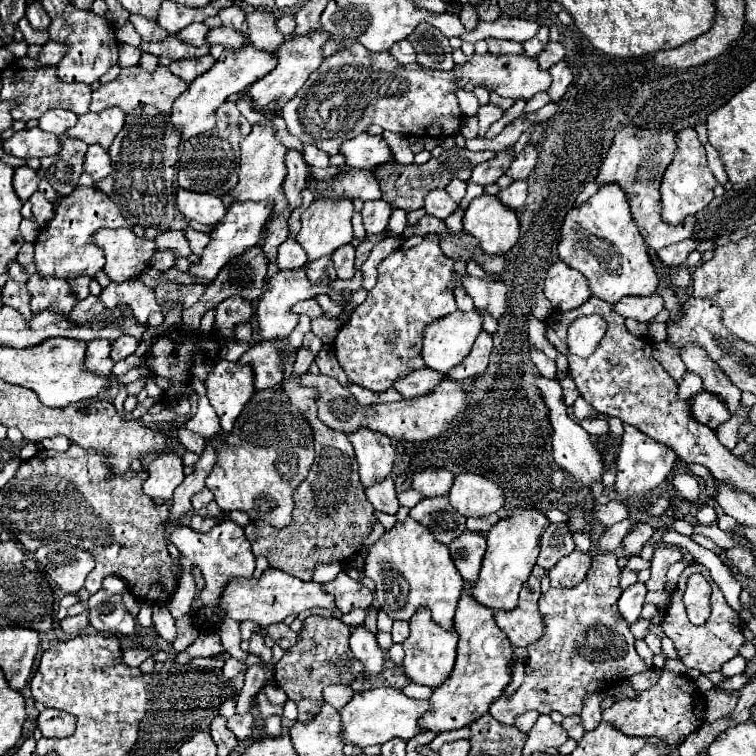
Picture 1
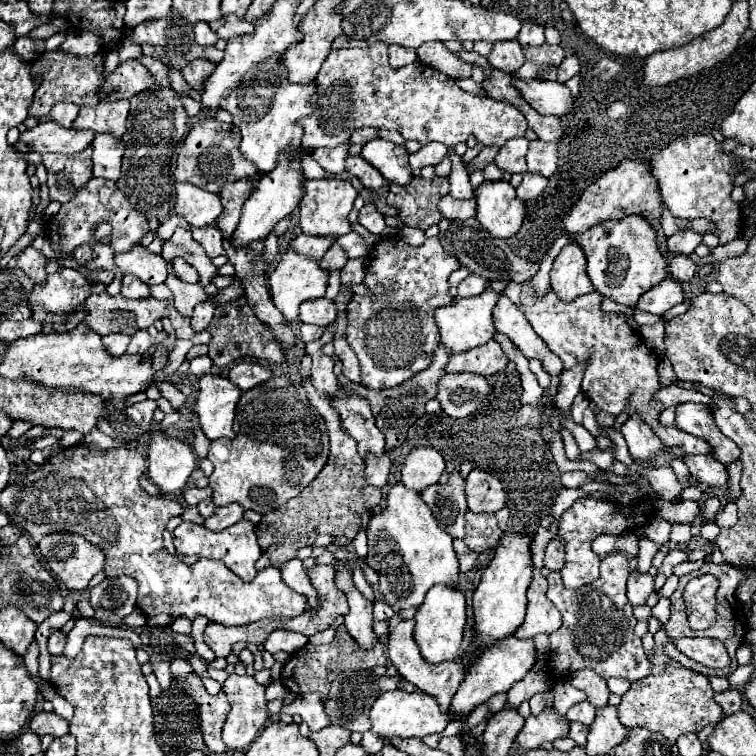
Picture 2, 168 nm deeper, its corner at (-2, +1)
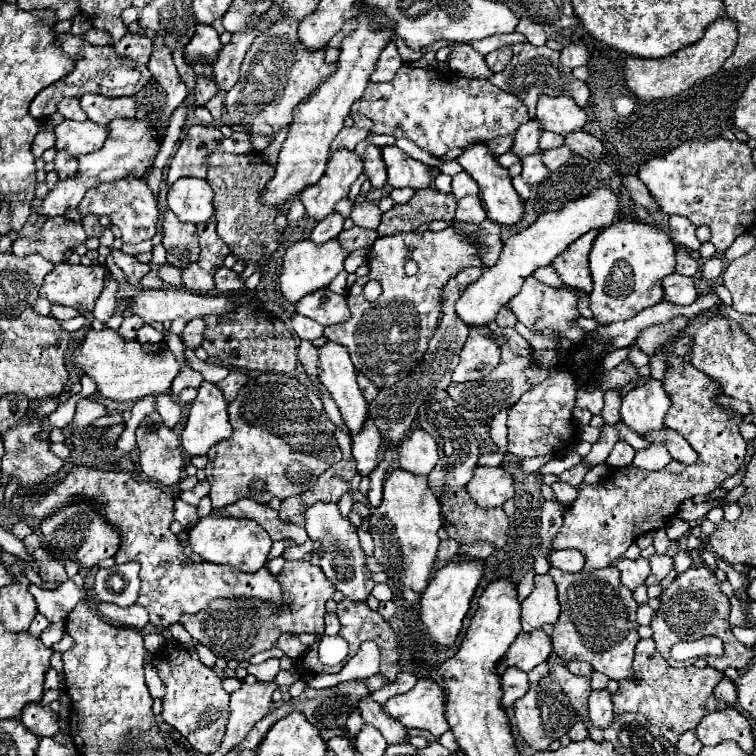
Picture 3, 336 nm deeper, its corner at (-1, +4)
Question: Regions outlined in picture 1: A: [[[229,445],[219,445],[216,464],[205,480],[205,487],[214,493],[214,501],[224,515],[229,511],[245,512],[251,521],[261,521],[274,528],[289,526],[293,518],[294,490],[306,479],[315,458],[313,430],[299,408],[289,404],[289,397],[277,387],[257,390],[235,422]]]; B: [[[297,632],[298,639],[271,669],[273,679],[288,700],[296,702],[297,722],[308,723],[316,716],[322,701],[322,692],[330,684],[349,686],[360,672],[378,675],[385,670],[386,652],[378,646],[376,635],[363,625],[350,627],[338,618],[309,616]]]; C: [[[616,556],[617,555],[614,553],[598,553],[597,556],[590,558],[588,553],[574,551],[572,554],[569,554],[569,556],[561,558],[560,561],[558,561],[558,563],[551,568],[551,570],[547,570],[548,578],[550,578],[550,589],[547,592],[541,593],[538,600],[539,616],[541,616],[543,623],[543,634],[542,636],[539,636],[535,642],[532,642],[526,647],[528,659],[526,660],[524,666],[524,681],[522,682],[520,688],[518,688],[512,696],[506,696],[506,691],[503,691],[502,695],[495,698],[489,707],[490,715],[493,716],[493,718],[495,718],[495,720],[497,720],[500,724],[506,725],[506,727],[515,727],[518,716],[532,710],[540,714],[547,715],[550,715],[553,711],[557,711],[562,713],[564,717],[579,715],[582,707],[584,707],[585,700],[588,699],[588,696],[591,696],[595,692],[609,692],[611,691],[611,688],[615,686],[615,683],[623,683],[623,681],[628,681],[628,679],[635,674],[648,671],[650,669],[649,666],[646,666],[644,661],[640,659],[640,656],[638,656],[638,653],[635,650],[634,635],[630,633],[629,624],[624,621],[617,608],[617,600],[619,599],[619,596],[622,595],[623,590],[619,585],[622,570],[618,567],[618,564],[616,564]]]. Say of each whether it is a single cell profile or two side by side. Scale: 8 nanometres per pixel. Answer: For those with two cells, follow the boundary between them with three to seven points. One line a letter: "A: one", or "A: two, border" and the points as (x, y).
A: one
B: two, border (351, 627), (348, 640), (349, 648), (361, 663), (363, 670)
C: two, border (593, 558), (587, 571), (577, 583), (568, 586), (550, 587)

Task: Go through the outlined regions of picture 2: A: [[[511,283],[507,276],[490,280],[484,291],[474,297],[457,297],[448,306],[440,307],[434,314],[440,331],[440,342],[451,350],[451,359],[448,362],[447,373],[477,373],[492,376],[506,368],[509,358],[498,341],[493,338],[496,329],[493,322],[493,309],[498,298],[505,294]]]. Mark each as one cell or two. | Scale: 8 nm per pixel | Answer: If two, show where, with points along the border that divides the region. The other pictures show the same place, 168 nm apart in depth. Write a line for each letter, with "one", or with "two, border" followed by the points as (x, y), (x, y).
A: two, border (492, 339), (479, 346), (451, 354)

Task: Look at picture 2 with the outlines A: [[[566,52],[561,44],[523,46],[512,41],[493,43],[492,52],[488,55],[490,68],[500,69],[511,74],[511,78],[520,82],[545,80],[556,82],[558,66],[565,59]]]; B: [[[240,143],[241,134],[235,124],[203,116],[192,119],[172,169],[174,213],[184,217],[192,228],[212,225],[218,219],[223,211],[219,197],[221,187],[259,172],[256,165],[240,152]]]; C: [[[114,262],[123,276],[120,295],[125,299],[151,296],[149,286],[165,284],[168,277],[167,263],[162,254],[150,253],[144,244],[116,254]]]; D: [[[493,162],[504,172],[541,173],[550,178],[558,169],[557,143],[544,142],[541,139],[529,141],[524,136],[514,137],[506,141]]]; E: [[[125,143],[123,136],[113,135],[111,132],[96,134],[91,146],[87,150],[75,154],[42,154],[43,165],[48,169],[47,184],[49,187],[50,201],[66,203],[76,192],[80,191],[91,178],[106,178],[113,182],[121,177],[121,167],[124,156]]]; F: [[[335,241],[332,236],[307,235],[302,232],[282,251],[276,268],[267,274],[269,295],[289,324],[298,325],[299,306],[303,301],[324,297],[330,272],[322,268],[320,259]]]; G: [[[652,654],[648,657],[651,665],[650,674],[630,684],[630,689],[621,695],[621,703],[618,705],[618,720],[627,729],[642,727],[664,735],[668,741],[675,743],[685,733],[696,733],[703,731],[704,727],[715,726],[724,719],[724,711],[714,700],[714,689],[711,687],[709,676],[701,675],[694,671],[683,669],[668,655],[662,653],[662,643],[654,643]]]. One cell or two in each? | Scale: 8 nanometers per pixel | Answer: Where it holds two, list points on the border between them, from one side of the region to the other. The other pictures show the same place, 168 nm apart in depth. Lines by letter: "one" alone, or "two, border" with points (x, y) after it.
A: two, border (523, 46), (524, 60), (518, 68), (510, 73)
B: two, border (175, 182), (191, 182), (196, 186), (218, 194)
C: two, border (122, 275), (126, 272), (132, 272), (149, 285)
D: two, border (531, 141), (525, 154), (527, 171)
E: two, border (91, 146), (91, 174), (93, 176)
F: two, border (290, 244), (299, 253), (313, 256), (319, 260)
G: one

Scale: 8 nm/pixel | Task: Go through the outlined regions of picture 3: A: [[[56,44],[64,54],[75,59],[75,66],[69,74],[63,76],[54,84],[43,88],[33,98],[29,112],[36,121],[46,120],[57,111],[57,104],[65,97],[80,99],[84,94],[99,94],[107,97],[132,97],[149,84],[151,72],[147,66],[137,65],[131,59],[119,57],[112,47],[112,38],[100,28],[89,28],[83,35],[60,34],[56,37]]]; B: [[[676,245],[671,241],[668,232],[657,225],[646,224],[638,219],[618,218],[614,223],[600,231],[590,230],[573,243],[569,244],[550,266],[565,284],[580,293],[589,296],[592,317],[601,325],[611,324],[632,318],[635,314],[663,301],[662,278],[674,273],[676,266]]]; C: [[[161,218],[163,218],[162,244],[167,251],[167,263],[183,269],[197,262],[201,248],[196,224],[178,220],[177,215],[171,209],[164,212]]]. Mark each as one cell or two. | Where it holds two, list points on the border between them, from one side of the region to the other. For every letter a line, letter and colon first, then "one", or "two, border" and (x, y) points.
A: two, border (82, 35), (92, 45), (111, 45)
B: two, border (598, 231), (591, 243), (588, 254), (588, 270), (592, 283), (588, 295)
C: one

